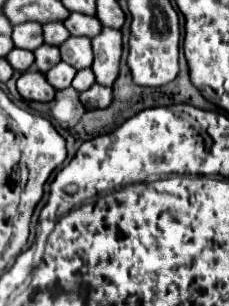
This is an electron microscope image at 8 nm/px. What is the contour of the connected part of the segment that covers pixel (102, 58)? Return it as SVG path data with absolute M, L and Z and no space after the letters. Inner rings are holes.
M102 27L102 31L92 37L94 63L92 71L96 75L96 83L110 87L118 77L118 63L122 55L122 33L112 27Z

